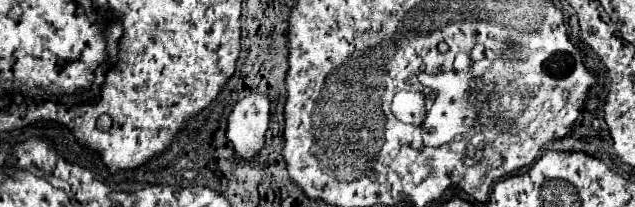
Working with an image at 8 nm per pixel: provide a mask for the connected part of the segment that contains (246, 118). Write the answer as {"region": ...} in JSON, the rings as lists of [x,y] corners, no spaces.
{"region":[[[252,92],[236,102],[228,116],[226,136],[234,144],[234,150],[244,160],[258,154],[264,142],[264,132],[270,118],[270,98],[262,92]]]}

